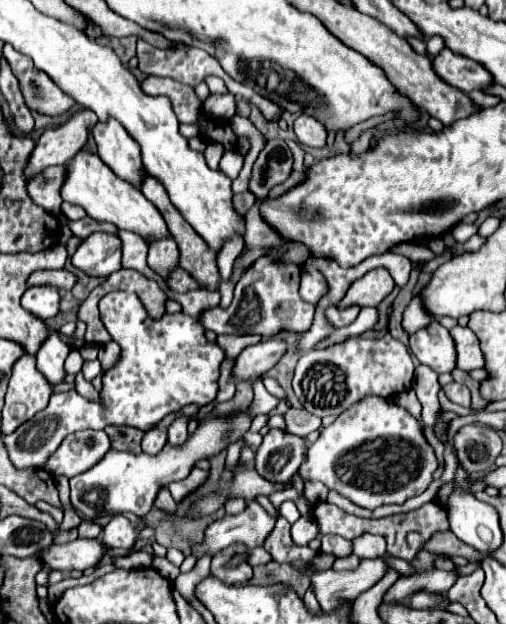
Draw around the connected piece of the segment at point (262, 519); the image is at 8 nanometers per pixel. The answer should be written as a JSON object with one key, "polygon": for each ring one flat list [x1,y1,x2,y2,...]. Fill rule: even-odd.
{"polygon":[[255,500,247,504,247,508,237,516,225,516,217,522,213,522,205,530,205,542,201,546,195,546,195,556,203,556,209,552,215,556,219,550,227,548,233,542,243,542,247,548,257,548,265,544,265,538,275,528,275,516,267,514,263,506,259,506]]}

